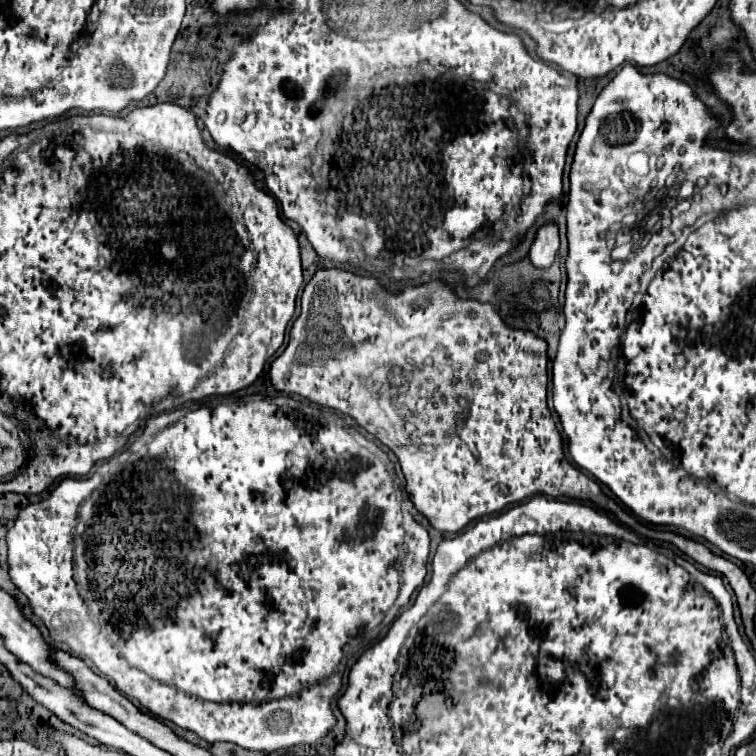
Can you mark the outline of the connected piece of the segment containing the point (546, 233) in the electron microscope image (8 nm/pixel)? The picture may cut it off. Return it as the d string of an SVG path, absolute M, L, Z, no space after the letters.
M549 224L549 226L543 226L537 236L535 236L535 242L531 246L531 252L529 252L529 258L531 258L531 264L539 270L547 270L555 256L557 256L557 250L559 250L559 232L557 232L557 226L555 224Z

